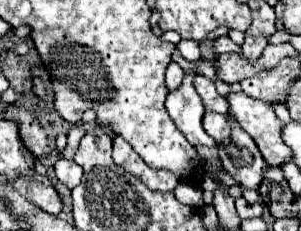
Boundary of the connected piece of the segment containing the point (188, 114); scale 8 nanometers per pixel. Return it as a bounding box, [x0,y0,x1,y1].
[166,71,222,173]

